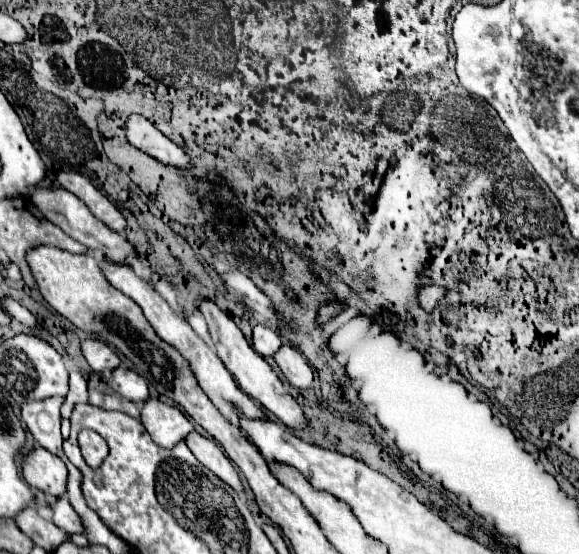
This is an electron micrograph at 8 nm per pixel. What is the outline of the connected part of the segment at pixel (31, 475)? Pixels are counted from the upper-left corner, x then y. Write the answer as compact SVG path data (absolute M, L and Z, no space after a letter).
M34 446L24 456L22 472L24 472L24 480L30 486L50 492L52 496L64 496L66 476L68 476L66 464L52 452L46 452L46 448Z

